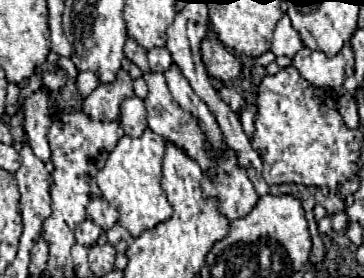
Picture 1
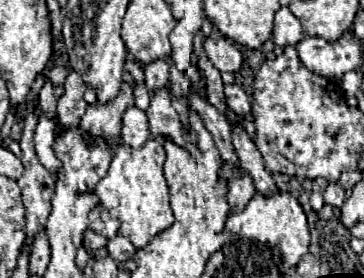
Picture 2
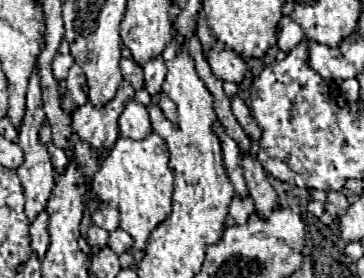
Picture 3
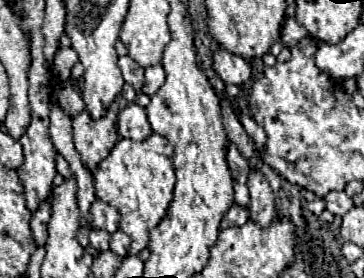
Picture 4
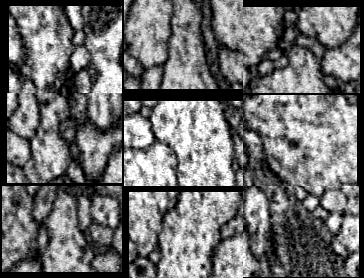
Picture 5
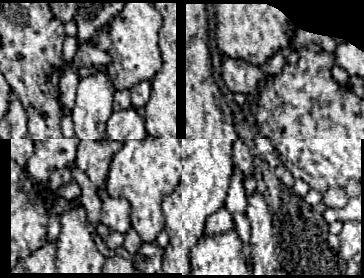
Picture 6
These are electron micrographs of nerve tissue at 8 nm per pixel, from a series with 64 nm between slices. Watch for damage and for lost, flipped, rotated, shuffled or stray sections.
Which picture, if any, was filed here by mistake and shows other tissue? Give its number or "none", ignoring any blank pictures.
none

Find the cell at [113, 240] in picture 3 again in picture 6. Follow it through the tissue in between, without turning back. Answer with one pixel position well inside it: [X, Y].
[133, 242]

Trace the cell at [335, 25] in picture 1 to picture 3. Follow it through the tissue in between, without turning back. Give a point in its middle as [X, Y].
[327, 2]

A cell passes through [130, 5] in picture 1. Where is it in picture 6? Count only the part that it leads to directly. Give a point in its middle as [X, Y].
[135, 57]

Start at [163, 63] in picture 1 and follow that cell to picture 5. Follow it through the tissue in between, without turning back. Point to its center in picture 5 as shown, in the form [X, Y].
[151, 81]

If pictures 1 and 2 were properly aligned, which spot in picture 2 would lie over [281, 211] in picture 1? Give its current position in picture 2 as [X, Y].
[280, 202]

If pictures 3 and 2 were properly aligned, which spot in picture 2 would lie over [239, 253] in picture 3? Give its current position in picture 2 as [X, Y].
[238, 244]

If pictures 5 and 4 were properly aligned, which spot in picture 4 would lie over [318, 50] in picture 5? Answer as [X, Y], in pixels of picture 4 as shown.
[323, 43]

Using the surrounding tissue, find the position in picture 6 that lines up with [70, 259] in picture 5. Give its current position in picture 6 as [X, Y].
[79, 260]

